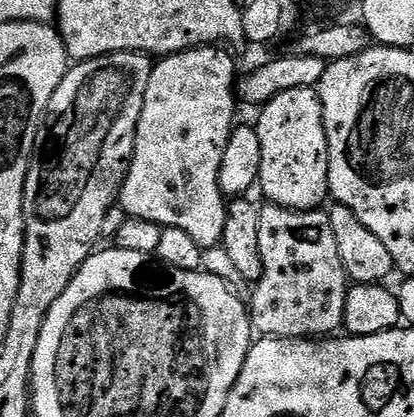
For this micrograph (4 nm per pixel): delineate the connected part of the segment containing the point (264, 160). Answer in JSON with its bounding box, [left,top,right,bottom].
[257,87,329,211]

